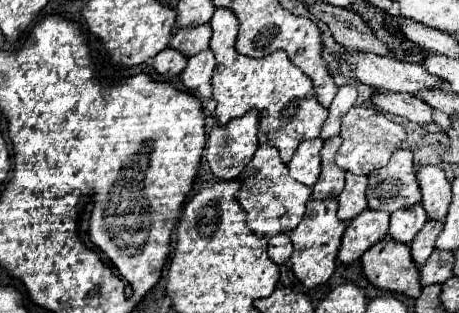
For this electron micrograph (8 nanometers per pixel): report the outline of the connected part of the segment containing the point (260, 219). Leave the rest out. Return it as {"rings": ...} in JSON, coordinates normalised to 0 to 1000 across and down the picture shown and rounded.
{"rings":[[[564,463],[560,489],[551,508],[538,521],[529,553],[521,559],[525,604],[521,604],[521,642],[525,661],[542,681],[538,719],[551,732],[556,751],[603,751],[603,744],[625,744],[643,732],[664,681],[664,649],[678,629],[678,597],[647,585],[630,559],[625,521],[612,514],[603,476],[590,463]]]}

